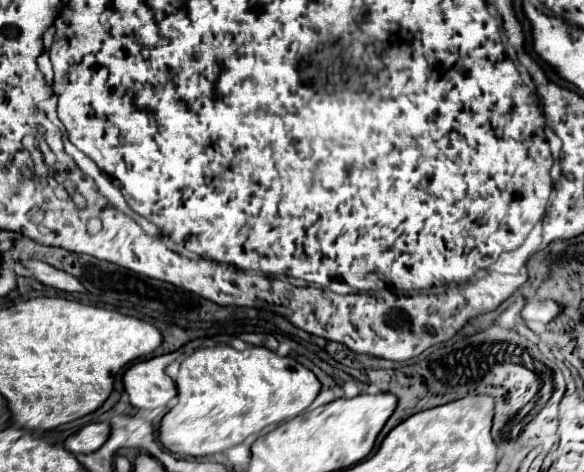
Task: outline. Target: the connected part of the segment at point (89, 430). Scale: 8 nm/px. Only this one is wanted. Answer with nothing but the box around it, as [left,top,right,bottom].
[66,422,110,454]

